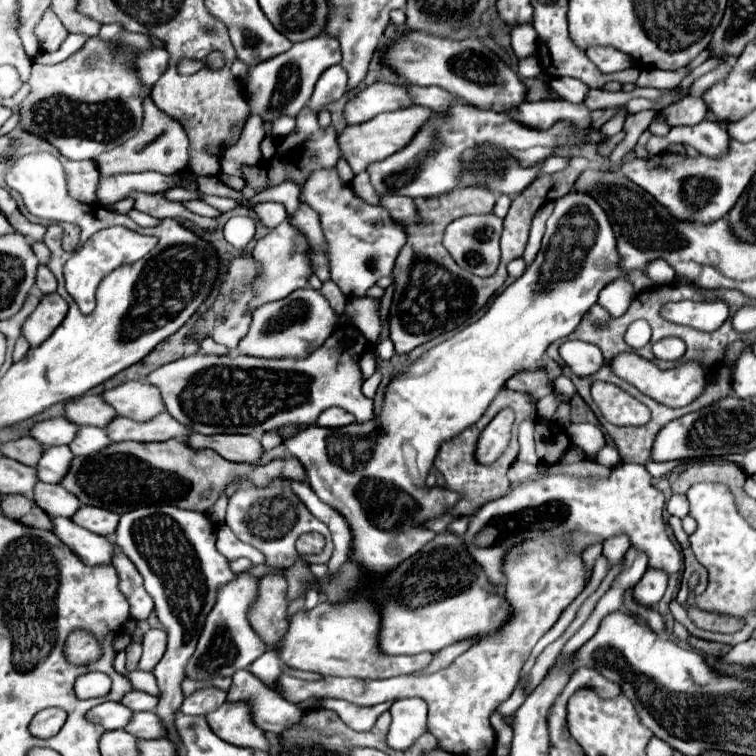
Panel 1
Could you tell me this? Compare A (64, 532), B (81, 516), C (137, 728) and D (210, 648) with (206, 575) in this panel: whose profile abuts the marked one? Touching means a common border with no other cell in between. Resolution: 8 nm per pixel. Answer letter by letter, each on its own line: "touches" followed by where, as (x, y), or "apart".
A: touches (114, 543)
B: touches (117, 526)
C: touches (161, 722)
D: touches (204, 625)

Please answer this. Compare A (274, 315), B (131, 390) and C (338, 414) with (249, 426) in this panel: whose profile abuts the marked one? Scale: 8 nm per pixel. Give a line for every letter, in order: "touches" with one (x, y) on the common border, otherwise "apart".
A: touches (280, 358)
B: touches (158, 390)
C: touches (339, 407)

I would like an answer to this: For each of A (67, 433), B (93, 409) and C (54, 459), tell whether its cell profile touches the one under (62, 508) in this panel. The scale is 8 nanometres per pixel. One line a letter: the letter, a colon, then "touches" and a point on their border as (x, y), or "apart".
A: apart
B: apart
C: touches (48, 483)

